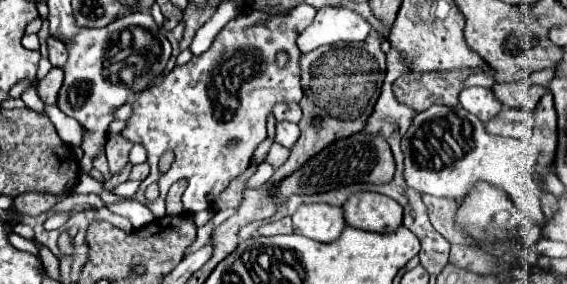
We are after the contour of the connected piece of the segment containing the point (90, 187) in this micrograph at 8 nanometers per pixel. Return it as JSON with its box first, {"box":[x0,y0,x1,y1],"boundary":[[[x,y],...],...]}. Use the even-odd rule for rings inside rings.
{"box":[71,173,125,205],"boundary":[[[84,173],[78,177],[75,186],[71,190],[71,193],[95,193],[101,199],[103,199],[103,201],[105,201],[105,205],[109,205],[109,203],[119,203],[119,201],[125,201],[125,199],[123,199],[123,197],[119,197],[119,195],[109,195],[104,187],[102,187],[101,182],[96,181],[94,178]]]}

